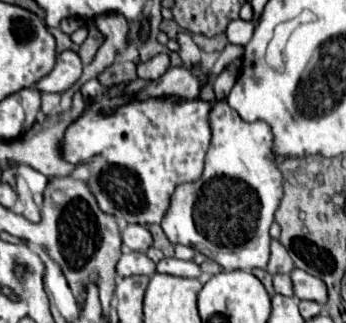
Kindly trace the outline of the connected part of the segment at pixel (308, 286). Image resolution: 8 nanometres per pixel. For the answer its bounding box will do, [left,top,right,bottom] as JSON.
[291,269,327,305]

